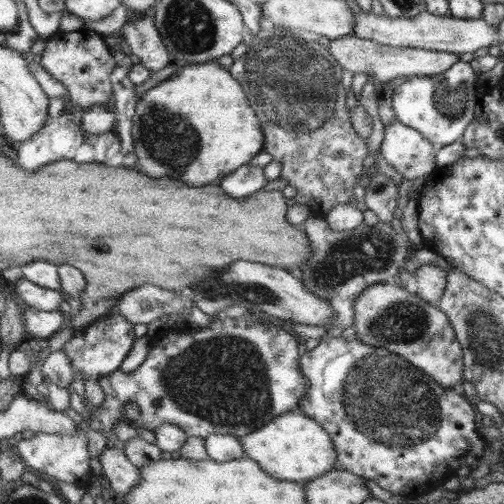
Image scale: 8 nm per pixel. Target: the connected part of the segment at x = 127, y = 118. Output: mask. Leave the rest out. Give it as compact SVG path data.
M127 52L126 61L116 68L112 73L114 108L117 114L116 133L122 141L121 152L131 153L135 150L132 129L134 126L134 116L139 102L137 95L138 84L131 81L129 74L137 62L136 57Z

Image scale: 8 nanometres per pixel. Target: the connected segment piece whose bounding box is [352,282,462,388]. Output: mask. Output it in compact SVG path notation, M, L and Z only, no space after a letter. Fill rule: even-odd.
M389 282L362 288L353 300L355 337L363 344L399 355L442 387L451 388L462 377L462 352L448 318L437 307Z

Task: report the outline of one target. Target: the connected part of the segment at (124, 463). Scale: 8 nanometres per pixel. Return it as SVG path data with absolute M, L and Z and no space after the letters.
M106 447L99 456L99 462L113 492L129 495L142 484L142 470L129 460L123 450Z

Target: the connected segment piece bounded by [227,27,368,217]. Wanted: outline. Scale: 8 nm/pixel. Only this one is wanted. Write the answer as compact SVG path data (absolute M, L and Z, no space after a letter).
M281 27L273 28L273 30L261 30L257 35L253 37L249 44L246 44L245 54L243 54L237 60L233 60L228 67L228 73L231 74L238 82L241 83L241 88L244 91L244 95L249 100L248 105L251 106L257 119L259 119L259 128L261 128L262 136L264 137L262 150L271 154L271 160L280 162L279 178L287 180L287 185L292 186L295 189L295 196L291 202L296 204L304 204L309 207L309 216L325 217L327 211L335 204L348 204L355 206L355 200L353 199L352 189L354 183L363 176L363 159L368 154L366 144L360 137L356 136L356 133L351 127L351 121L349 120L350 110L345 105L345 94L343 85L341 84L342 70L336 64L336 61L326 52L326 47L319 45L317 42L305 42L303 40L295 38L287 29Z

